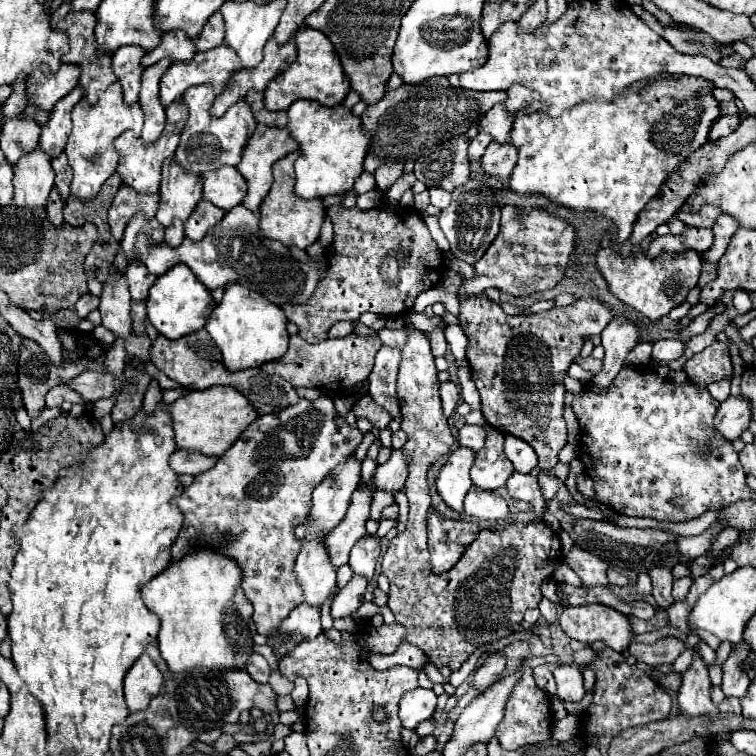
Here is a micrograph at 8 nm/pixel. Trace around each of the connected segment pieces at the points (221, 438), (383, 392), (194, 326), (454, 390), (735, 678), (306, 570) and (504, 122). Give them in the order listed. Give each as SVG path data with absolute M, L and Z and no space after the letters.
M214 386L208 390L192 390L170 406L174 420L174 434L178 448L198 450L206 456L222 456L242 434L242 430L256 420L254 406L236 388Z
M382 346L376 354L374 370L368 376L370 396L376 400L378 406L386 408L392 414L392 418L400 416L400 404L396 398L398 366L400 366L400 350Z
M180 264L180 266L174 266L170 272L162 274L150 288L148 320L162 336L174 340L174 338L192 334L196 330L202 330L206 326L206 320L212 314L214 306L216 306L216 302L214 302L210 290L202 282L198 282L198 278L190 272L190 268Z
M444 382L440 386L440 396L442 396L442 408L444 408L444 416L450 418L450 414L454 412L454 408L458 406L458 386L454 382Z
M746 642L738 644L732 648L728 660L722 664L722 672L724 672L724 678L722 678L722 690L726 696L736 696L740 698L742 694L746 694L746 688L750 684L748 676L742 672L742 662L746 660L746 656L750 654L750 646Z
M314 540L304 544L296 560L298 584L304 590L304 600L314 606L322 606L328 594L336 588L336 570L330 562L328 548L322 542Z
M494 104L486 114L480 130L492 136L494 142L506 142L512 130L516 114L510 114L504 104Z

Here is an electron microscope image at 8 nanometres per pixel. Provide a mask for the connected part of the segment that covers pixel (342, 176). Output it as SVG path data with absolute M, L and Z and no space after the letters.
M296 100L290 108L288 108L288 128L292 132L292 136L298 140L300 144L300 156L294 164L296 168L296 194L300 198L324 198L328 194L344 194L348 190L352 190L356 178L362 174L362 162L366 158L368 152L368 144L370 144L370 134L362 128L362 120L358 116L352 114L350 108L346 108L344 104L340 106L322 106L318 102L310 102L310 100Z

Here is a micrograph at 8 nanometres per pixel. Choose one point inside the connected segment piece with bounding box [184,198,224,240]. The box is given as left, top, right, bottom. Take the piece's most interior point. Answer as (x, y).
(205, 215)

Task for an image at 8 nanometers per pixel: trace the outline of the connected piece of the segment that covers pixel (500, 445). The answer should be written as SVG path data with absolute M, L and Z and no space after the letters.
M484 426L488 432L486 446L476 452L474 468L470 470L472 482L484 490L498 490L506 486L506 480L512 476L510 460L504 454L504 434L492 426Z

